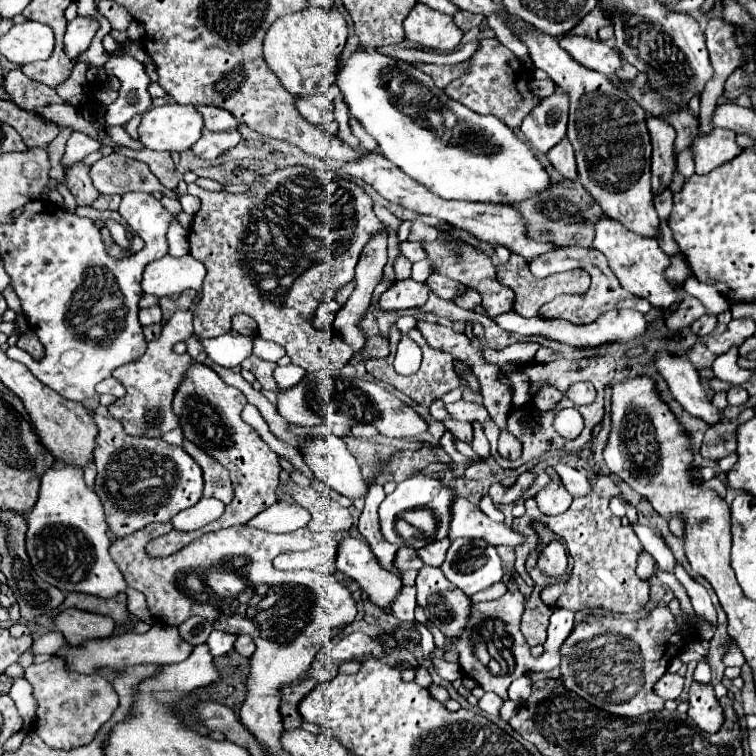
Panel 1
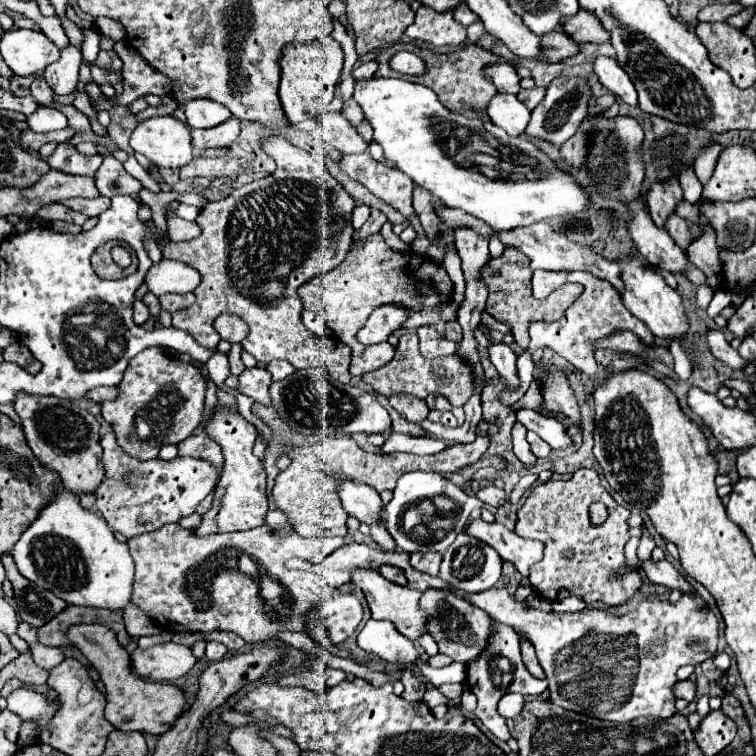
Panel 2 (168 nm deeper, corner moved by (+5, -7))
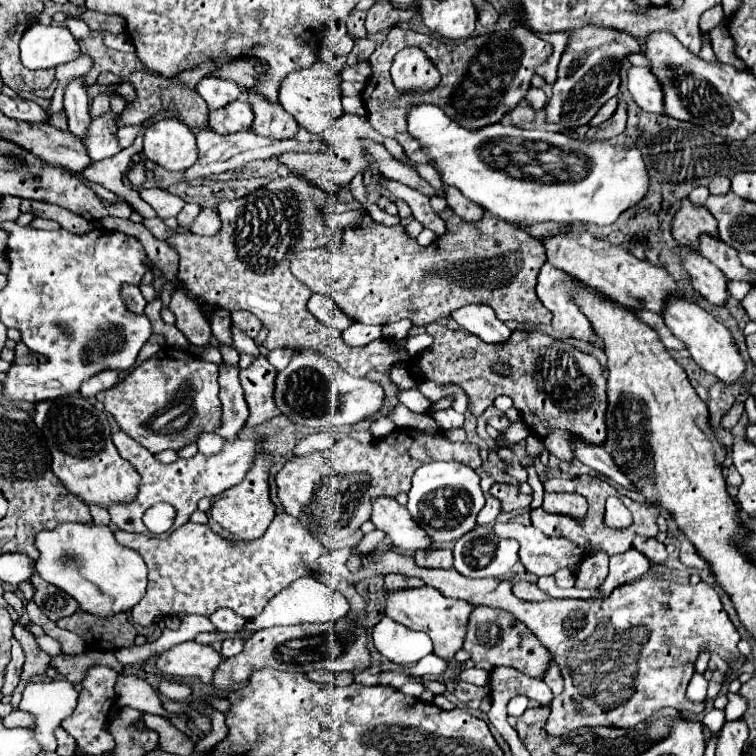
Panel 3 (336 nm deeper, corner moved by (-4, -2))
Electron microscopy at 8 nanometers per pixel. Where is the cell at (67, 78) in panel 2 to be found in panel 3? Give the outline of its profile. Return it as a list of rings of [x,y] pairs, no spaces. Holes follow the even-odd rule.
[[[71,79],[65,89],[65,113],[69,119],[69,131],[83,141],[87,135],[87,127],[91,125],[89,115],[89,97],[83,89],[81,79]]]

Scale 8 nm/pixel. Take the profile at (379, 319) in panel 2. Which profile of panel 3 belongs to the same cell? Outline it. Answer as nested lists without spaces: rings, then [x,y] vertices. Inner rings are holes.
[[[351,323],[343,331],[343,341],[351,347],[363,347],[377,337],[381,337],[381,327],[369,327],[369,325],[361,325],[361,323]]]

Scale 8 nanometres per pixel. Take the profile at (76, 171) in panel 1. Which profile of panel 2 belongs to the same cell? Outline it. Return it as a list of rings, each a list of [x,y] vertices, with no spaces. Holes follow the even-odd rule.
[[[58,144],[54,154],[48,158],[52,170],[70,174],[70,176],[94,176],[102,164],[102,154],[82,156],[68,144]]]

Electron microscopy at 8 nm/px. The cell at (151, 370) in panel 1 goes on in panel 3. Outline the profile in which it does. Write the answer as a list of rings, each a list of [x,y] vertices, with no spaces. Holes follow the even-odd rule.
[[[163,347],[143,361],[123,383],[97,395],[117,425],[153,455],[165,449],[179,451],[195,443],[201,433],[215,433],[221,423],[217,365],[195,353]]]

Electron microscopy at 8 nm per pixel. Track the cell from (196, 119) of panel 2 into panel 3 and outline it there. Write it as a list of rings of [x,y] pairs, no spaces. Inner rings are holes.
[[[207,77],[201,79],[195,87],[195,91],[207,101],[209,109],[225,107],[227,103],[241,97],[241,87],[231,79],[219,79],[219,77]]]

